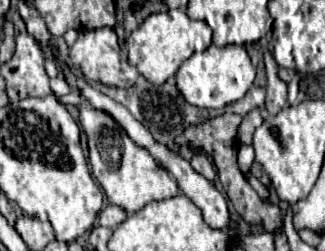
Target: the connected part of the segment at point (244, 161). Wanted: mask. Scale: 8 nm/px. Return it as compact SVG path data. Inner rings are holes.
M240 144L238 146L238 168L240 168L242 174L248 174L252 160L254 160L254 148L246 146L246 144Z

